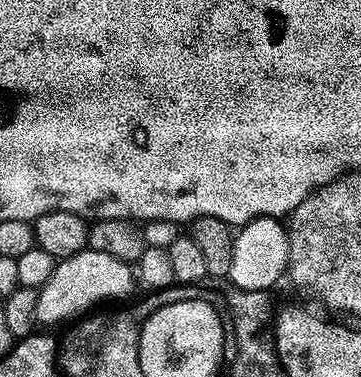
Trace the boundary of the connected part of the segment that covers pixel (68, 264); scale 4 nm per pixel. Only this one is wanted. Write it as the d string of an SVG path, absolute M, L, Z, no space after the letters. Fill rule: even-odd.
M86 249L60 260L51 277L47 277L37 292L34 320L40 326L41 323L45 326L42 328L53 329L49 327L64 319L73 321L92 312L96 308L93 306L104 299L121 299L124 295L131 294L133 287L135 288L135 271L130 264L115 257L107 257L107 253L95 253Z

